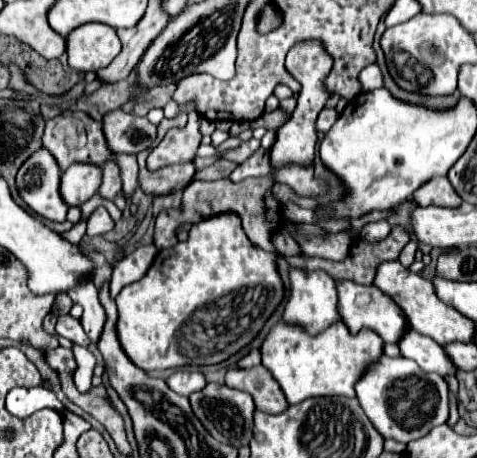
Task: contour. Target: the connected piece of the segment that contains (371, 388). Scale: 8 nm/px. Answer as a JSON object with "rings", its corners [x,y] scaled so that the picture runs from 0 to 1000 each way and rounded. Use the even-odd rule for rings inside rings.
{"rings":[[[797,777],[797,790],[780,795],[742,847],[759,895],[805,956],[864,965],[939,917],[939,838],[927,821],[881,808],[855,782]]]}

